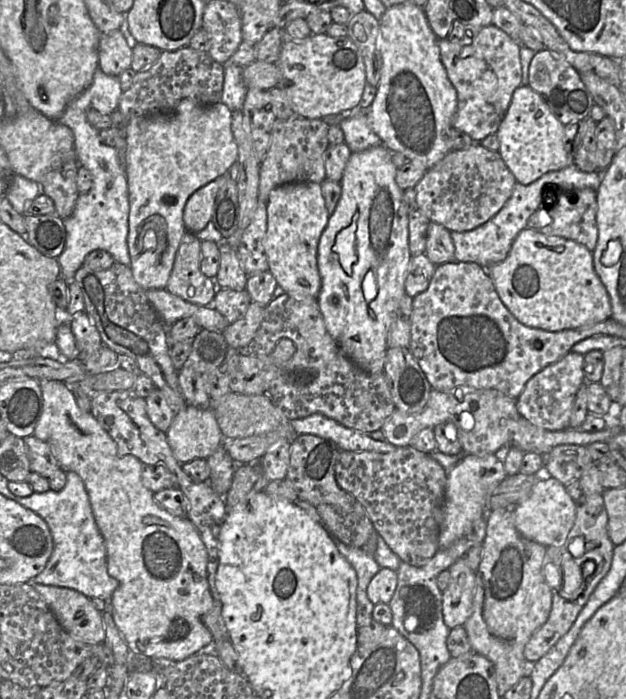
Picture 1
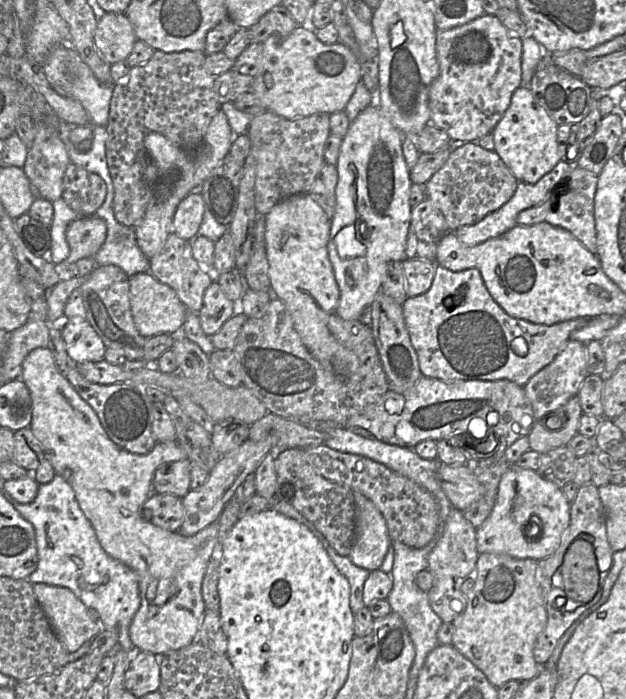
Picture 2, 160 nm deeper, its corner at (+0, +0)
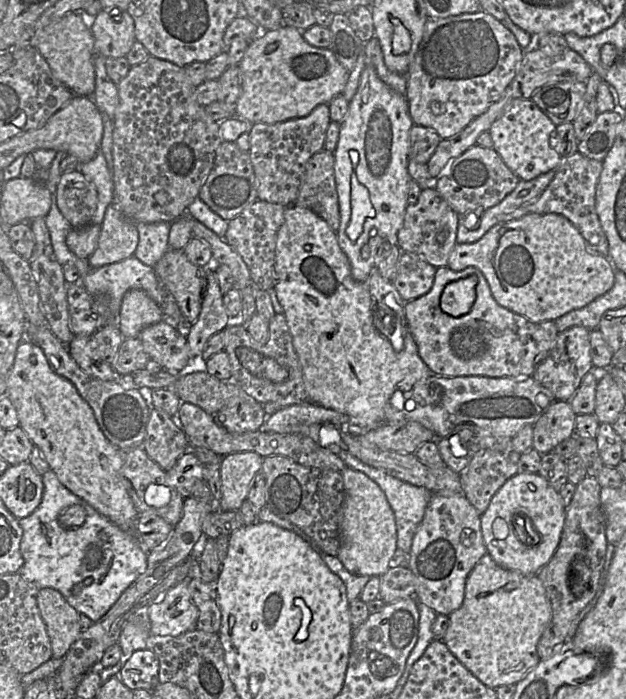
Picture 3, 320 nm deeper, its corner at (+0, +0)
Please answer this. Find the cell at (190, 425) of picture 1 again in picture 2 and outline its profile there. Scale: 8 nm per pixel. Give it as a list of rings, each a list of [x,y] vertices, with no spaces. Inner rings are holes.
[[[36,348],[24,359],[19,378],[26,384],[32,401],[32,419],[29,428],[57,475],[62,476],[74,490],[80,508],[92,524],[97,538],[107,554],[131,568],[139,578],[141,604],[135,613],[129,633],[135,646],[129,651],[130,660],[140,652],[166,654],[194,642],[206,610],[202,597],[202,580],[217,543],[218,520],[192,536],[183,536],[145,521],[140,511],[153,493],[156,469],[168,462],[188,459],[187,453],[176,441],[157,442],[147,454],[135,454],[119,447],[105,432],[94,409],[84,401],[65,376],[59,371],[50,349]]]

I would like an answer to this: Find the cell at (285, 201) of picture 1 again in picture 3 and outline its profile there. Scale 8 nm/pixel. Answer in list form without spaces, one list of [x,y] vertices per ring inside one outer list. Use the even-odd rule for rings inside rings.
[[[297,205],[285,207],[285,219],[277,233],[274,264],[277,280],[273,289],[292,335],[308,399],[348,416],[352,424],[364,430],[374,430],[385,423],[385,407],[393,393],[409,391],[418,381],[434,374],[420,358],[417,344],[407,327],[404,347],[398,352],[376,329],[367,282],[359,282],[352,277],[350,262],[338,244],[336,232],[308,208]]]

